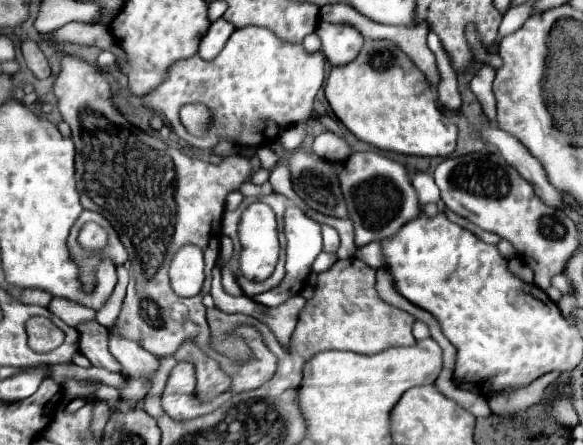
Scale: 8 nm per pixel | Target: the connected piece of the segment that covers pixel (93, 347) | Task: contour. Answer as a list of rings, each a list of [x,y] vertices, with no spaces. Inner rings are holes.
[[[87,322],[79,328],[80,341],[83,355],[91,362],[92,366],[105,368],[109,372],[119,372],[121,366],[117,360],[111,356],[107,348],[107,330],[99,326],[97,322]]]

